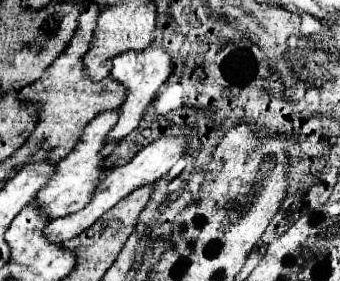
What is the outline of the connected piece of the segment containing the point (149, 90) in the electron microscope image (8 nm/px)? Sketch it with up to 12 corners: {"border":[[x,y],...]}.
{"border":[[161,45],[113,59],[111,77],[127,87],[115,129],[121,141],[141,123],[173,71]]}

